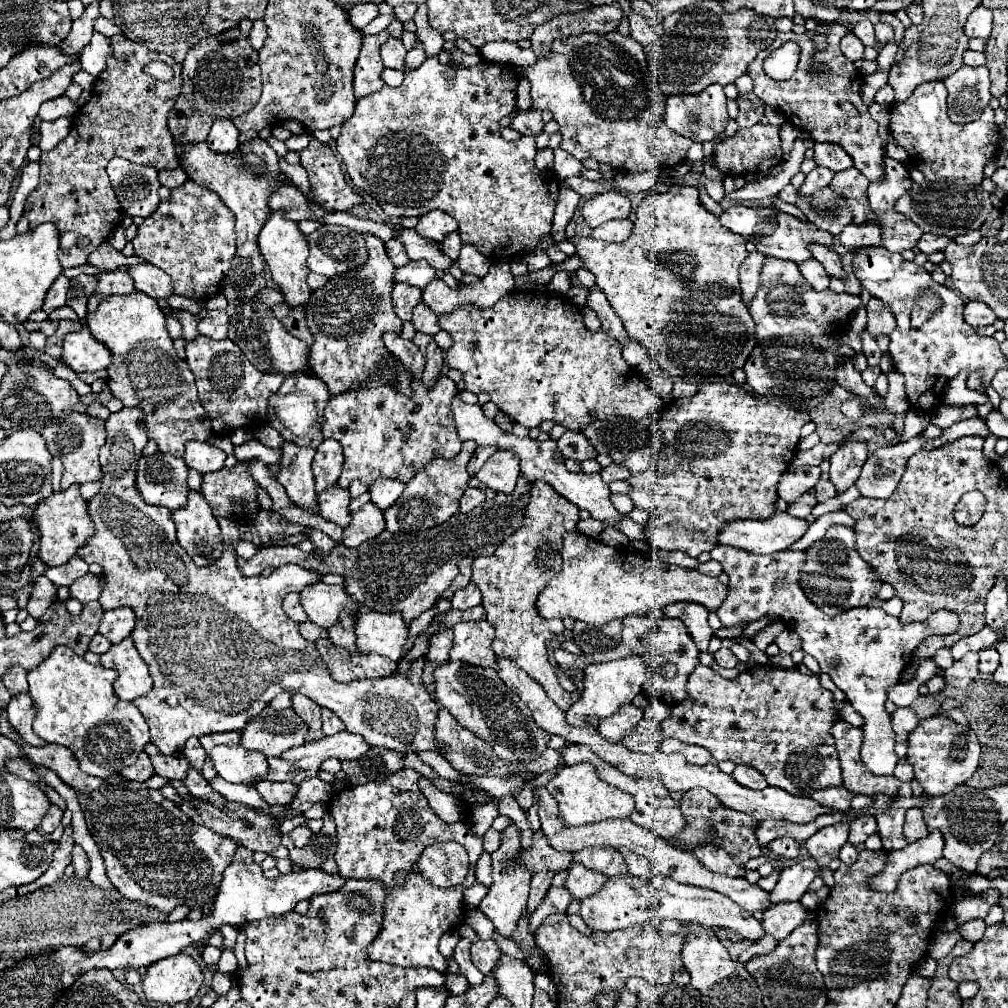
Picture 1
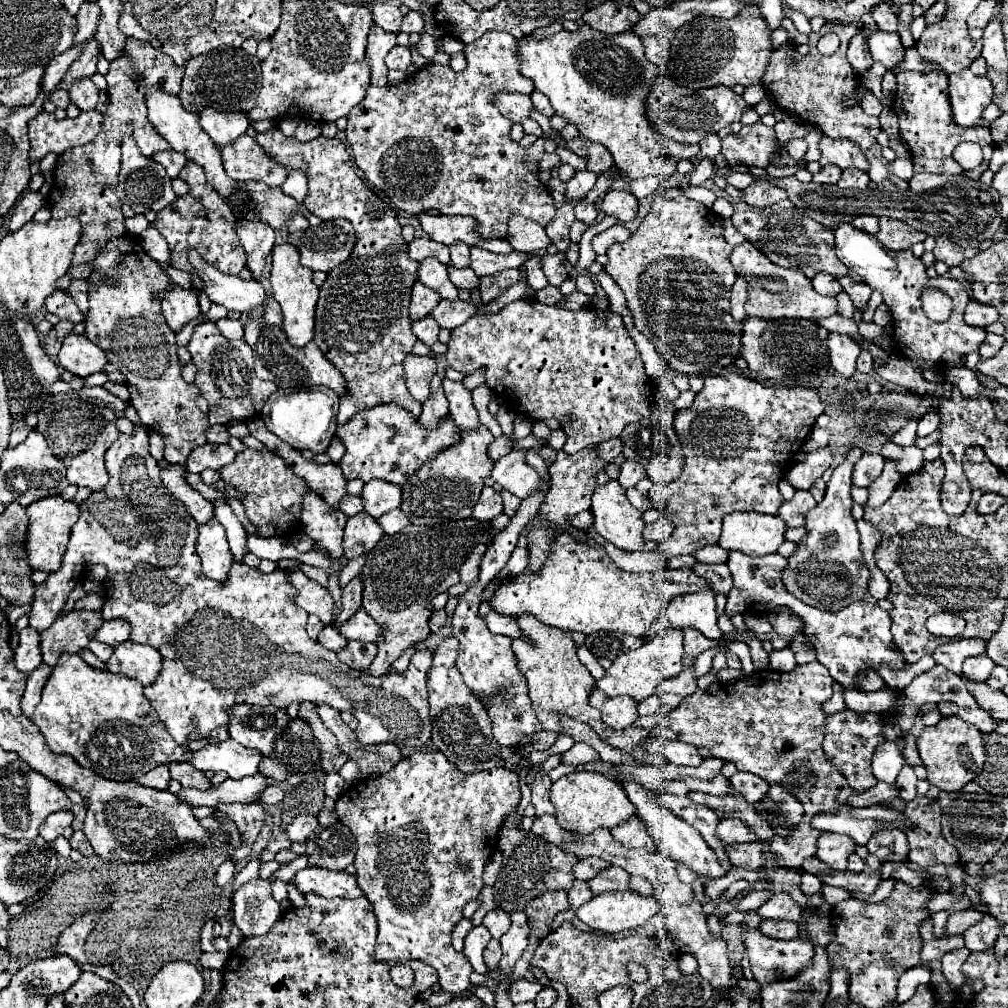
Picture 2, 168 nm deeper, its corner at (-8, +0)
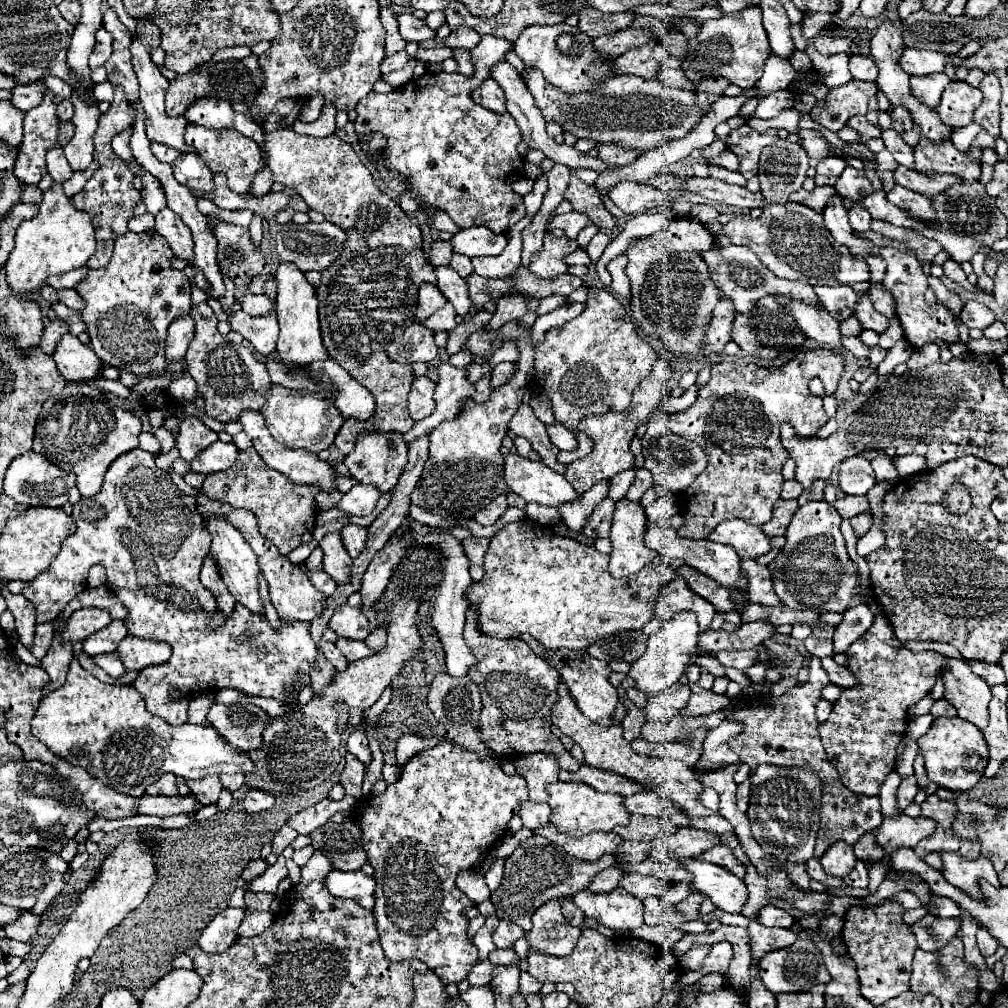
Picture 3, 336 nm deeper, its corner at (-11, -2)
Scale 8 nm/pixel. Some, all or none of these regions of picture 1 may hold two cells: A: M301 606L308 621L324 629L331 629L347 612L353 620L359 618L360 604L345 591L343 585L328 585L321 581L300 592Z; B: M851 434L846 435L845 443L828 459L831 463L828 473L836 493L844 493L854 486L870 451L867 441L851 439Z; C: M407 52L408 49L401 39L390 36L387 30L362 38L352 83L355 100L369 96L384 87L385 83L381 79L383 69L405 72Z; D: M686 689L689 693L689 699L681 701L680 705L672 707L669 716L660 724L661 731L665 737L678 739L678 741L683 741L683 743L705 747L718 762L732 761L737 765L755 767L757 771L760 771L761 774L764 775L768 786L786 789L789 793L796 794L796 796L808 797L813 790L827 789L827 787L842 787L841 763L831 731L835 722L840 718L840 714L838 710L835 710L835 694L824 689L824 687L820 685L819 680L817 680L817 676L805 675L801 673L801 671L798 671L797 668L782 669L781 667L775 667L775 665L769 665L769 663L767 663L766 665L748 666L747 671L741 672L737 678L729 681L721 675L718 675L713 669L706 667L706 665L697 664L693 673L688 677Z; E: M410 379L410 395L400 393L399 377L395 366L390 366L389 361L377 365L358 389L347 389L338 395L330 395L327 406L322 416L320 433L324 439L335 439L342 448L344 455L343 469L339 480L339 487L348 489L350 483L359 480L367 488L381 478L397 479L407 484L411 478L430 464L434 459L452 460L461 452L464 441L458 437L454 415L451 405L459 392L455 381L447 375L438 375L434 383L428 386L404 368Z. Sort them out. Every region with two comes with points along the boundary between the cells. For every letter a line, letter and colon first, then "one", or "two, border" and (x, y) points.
A: one
B: one
C: two, border (390, 36), (379, 47), (380, 59), (385, 67)
D: one
E: one

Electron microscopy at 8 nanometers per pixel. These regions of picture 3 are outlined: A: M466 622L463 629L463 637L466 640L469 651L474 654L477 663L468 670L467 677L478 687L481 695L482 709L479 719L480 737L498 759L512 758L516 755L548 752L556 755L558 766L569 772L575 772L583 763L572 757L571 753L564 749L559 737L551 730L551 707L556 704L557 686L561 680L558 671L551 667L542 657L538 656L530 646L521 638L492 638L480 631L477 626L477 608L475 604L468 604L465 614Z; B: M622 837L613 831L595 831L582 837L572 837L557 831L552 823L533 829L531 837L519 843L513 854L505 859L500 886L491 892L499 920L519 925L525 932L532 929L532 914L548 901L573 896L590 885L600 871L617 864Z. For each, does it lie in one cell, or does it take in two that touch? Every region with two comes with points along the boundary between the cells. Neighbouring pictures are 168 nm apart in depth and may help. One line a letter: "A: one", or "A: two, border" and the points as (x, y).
A: one
B: two, border (533, 834), (541, 834), (580, 860), (596, 860), (604, 853), (611, 853), (616, 856)

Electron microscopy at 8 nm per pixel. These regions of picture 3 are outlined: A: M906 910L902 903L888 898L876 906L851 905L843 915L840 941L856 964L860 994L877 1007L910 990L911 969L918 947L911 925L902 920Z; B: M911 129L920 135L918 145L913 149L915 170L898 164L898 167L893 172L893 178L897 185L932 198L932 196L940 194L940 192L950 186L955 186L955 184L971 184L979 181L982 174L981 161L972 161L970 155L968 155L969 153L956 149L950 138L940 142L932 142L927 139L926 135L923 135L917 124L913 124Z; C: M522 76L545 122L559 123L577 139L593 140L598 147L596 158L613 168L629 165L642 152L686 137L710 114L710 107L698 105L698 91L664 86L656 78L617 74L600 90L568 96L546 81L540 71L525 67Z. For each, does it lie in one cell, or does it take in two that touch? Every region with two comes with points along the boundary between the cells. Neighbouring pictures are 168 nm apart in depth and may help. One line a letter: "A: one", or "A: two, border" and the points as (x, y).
A: one
B: two, border (914, 170), (928, 176), (944, 173), (953, 174), (961, 183)
C: two, border (596, 143), (613, 142), (627, 149), (642, 151)

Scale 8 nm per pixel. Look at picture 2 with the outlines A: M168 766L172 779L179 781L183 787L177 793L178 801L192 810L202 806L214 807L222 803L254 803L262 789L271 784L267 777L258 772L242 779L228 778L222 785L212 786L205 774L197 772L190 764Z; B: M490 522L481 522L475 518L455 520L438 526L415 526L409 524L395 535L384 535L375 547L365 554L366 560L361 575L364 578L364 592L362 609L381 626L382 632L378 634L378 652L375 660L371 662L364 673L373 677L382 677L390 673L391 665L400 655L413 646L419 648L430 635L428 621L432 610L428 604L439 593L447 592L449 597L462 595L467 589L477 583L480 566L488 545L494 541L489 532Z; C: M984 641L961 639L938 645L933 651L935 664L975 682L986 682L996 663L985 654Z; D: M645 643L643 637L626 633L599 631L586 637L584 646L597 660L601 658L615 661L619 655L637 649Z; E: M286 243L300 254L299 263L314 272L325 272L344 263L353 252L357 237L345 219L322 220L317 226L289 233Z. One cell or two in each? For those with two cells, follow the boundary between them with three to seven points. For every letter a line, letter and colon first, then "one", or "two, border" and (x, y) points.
A: two, border (211, 786), (205, 789), (183, 788)
B: two, border (487, 546), (483, 543), (478, 543), (469, 551), (458, 568), (459, 580), (445, 591)
C: two, border (984, 653), (969, 656), (961, 666), (961, 674)
D: one
E: one

